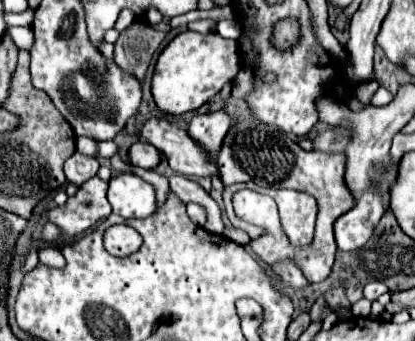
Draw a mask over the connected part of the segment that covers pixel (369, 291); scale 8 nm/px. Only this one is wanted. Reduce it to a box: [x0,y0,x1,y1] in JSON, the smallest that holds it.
[363,280,389,300]

